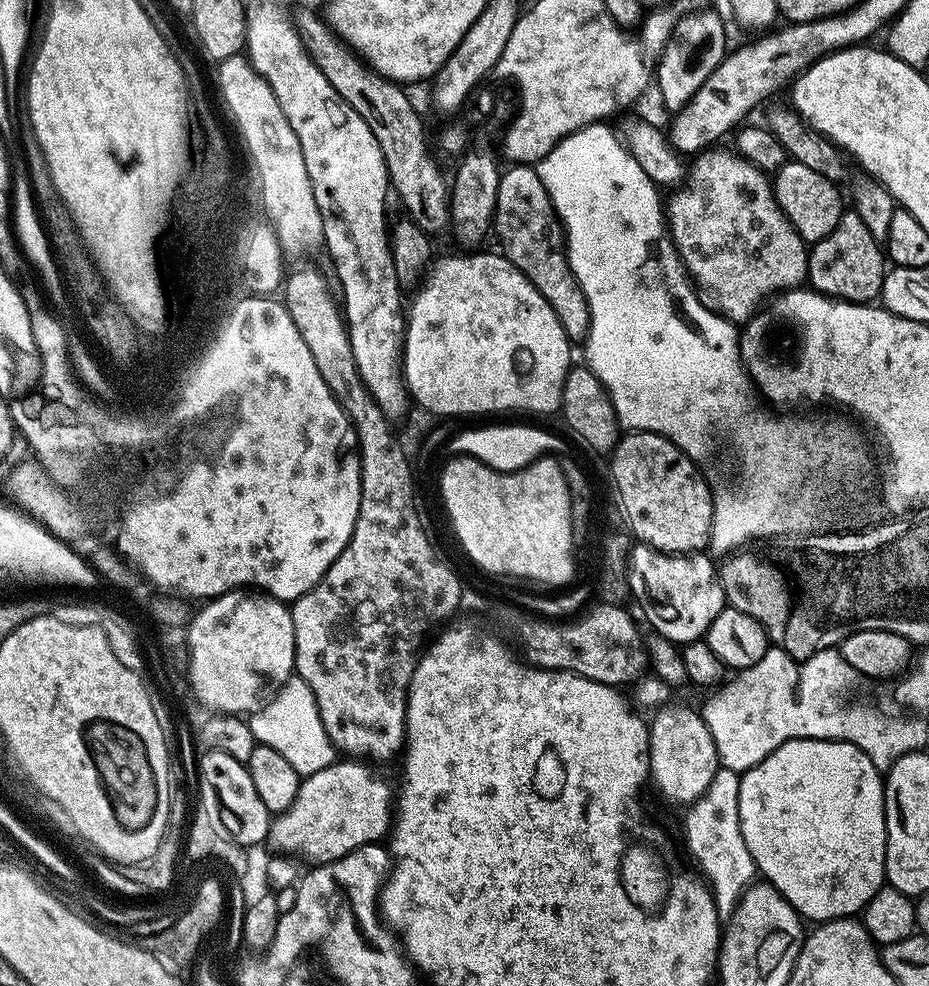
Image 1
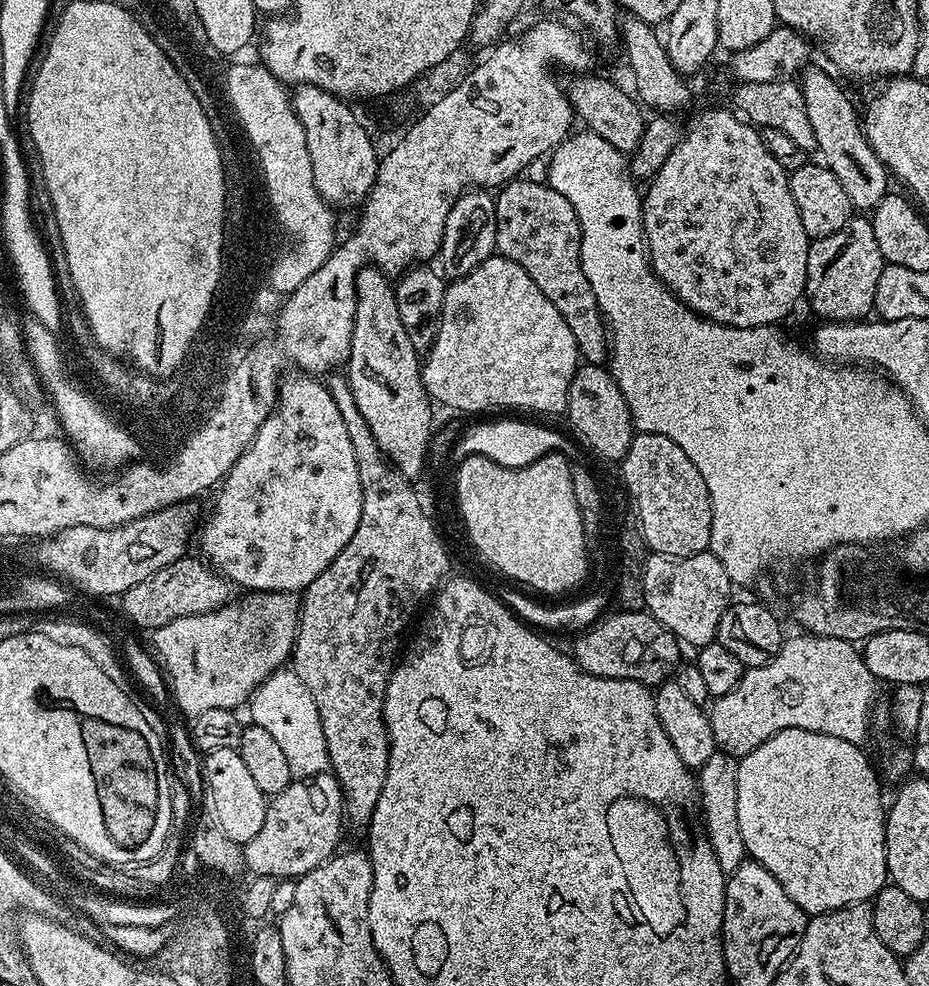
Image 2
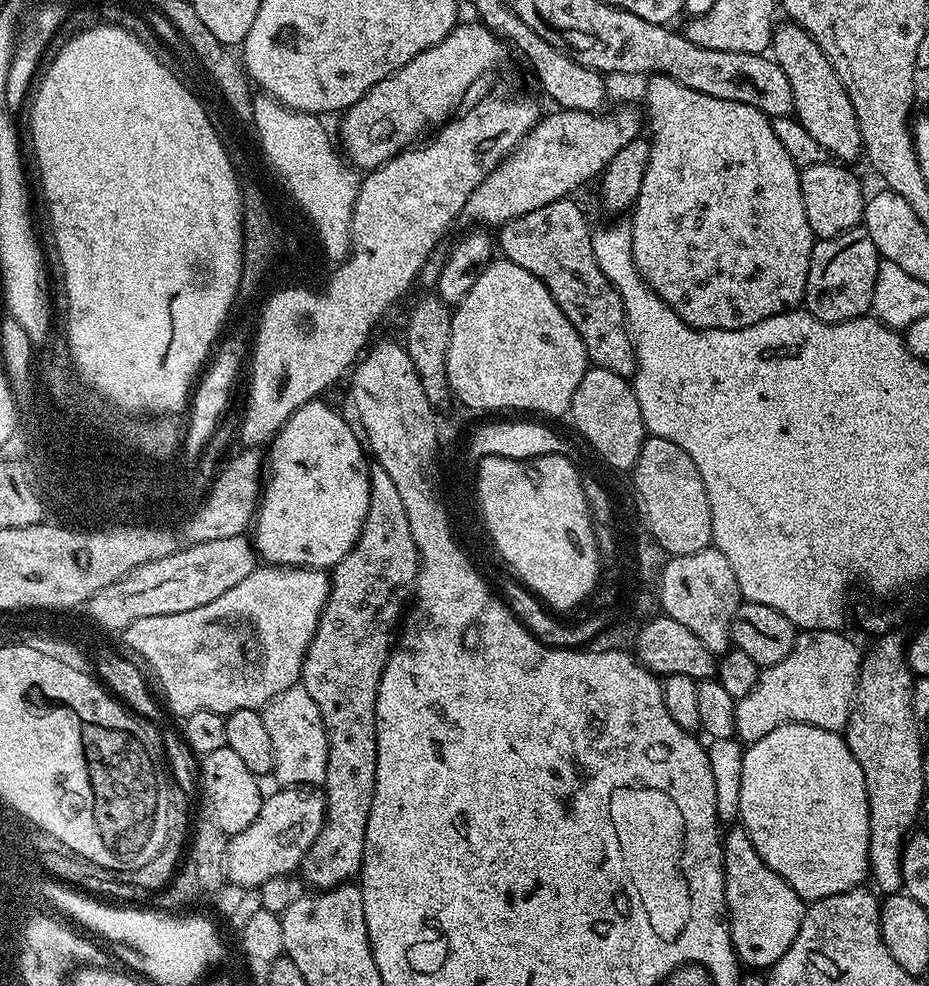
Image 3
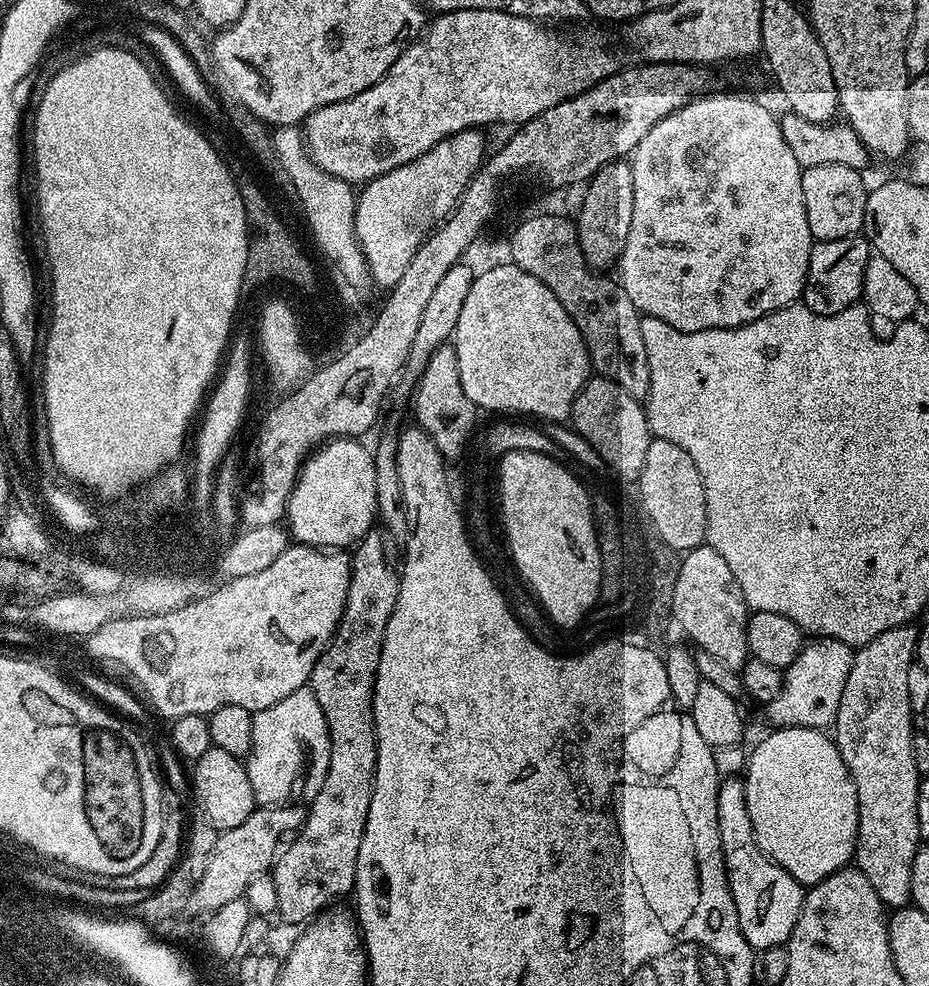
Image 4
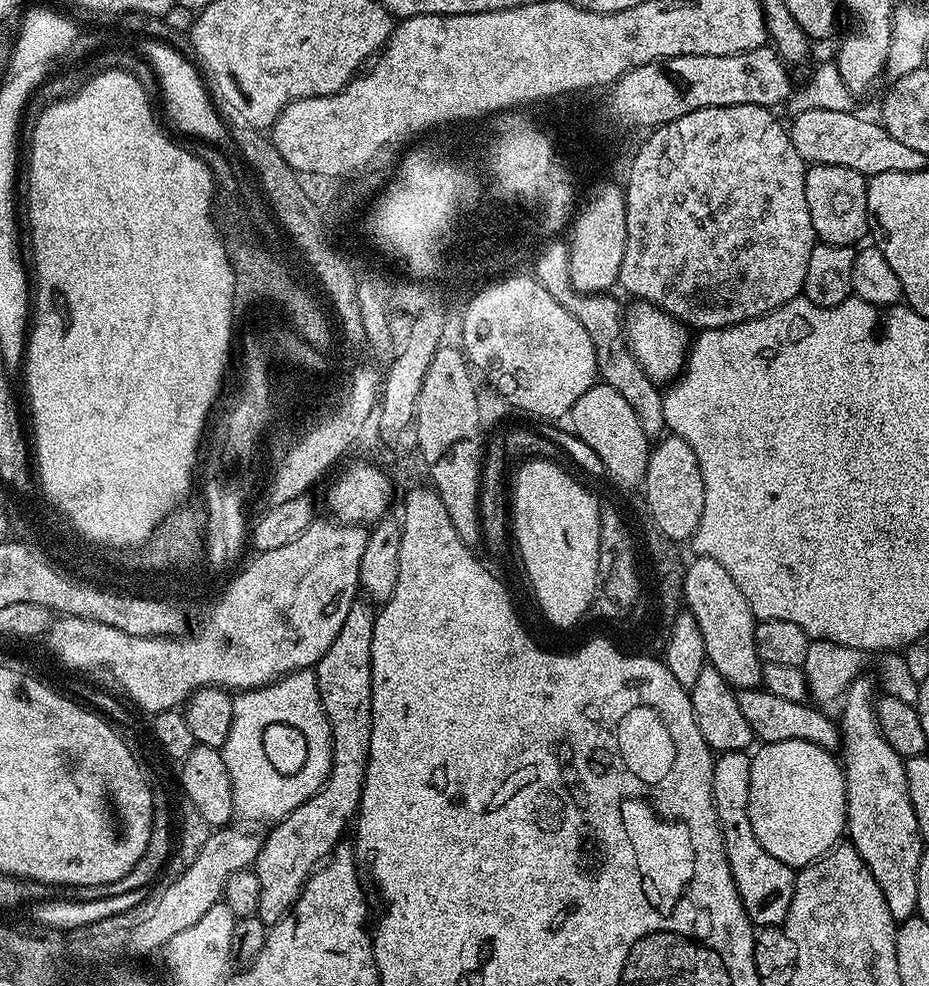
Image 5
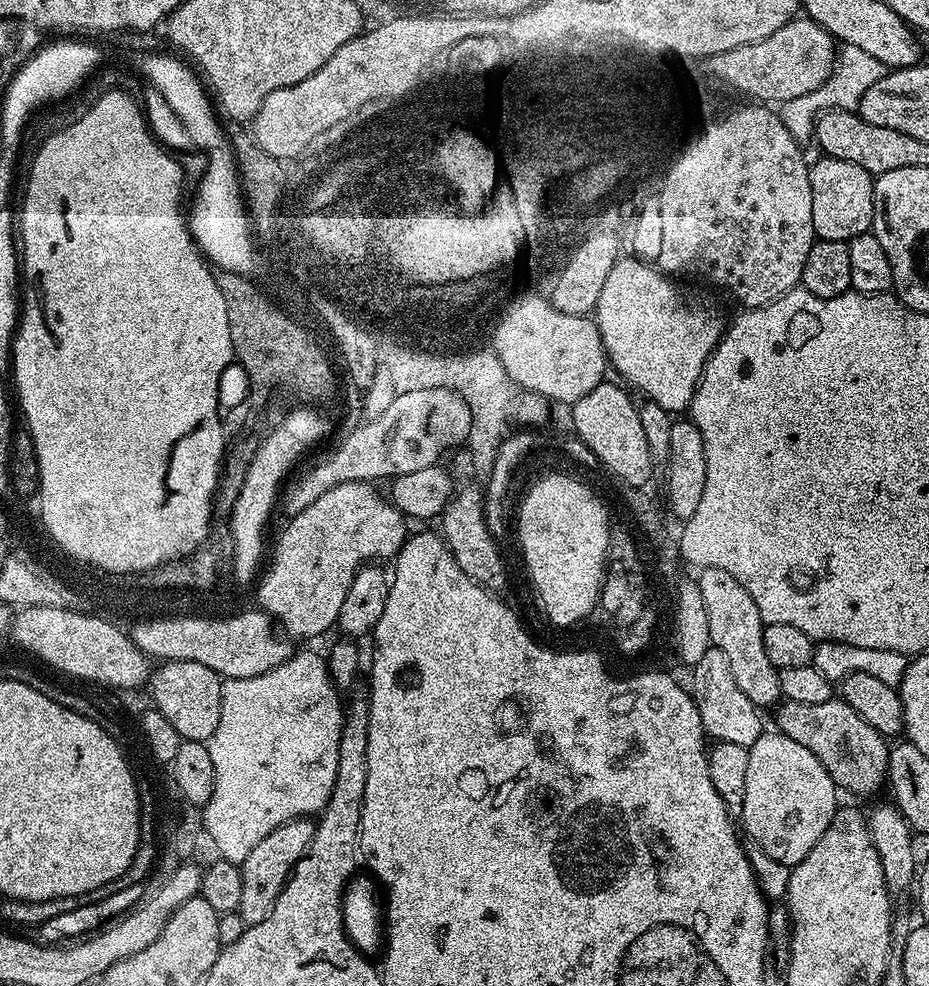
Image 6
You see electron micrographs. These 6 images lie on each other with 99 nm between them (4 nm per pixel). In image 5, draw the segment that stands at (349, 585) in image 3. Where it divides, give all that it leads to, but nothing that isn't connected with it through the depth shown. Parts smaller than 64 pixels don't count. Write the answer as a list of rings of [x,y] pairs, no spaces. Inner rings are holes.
[[[357,599],[350,606],[350,614],[346,614],[346,622],[342,622],[342,630],[338,630],[338,638],[330,642],[330,650],[326,650],[324,657],[314,666],[322,710],[326,714],[332,735],[332,768],[328,771],[324,785],[289,816],[273,823],[268,830],[268,838],[266,836],[260,845],[254,871],[258,874],[258,886],[262,886],[262,894],[258,894],[258,910],[255,915],[266,926],[276,924],[295,906],[306,881],[332,855],[336,845],[345,839],[344,831],[347,828],[349,831],[350,822],[355,821],[356,813],[360,810],[372,733],[372,643],[376,613],[377,609],[367,599]]]

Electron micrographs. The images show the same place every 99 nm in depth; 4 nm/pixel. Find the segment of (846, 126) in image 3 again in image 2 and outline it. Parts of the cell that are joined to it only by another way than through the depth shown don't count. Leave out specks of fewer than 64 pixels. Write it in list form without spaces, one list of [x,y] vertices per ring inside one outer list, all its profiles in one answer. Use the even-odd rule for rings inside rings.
[[[812,67],[803,69],[798,83],[806,98],[806,114],[810,117],[810,127],[814,130],[819,159],[825,168],[831,170],[834,178],[842,182],[842,190],[846,190],[853,209],[874,209],[884,196],[889,195],[890,173],[878,154],[874,154],[864,133],[861,115],[852,106],[847,94],[840,89],[839,82],[835,80],[837,77],[831,71],[823,72],[820,68]]]

